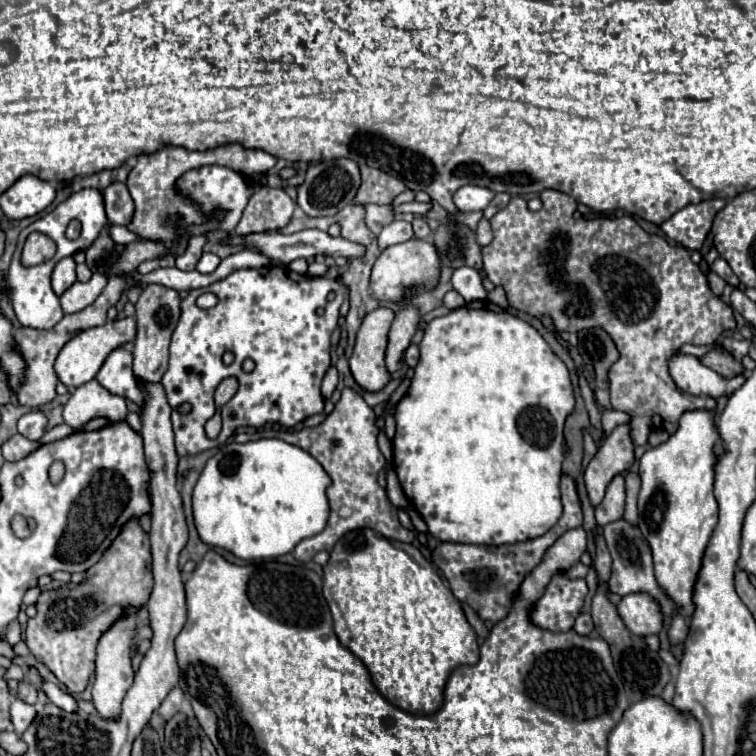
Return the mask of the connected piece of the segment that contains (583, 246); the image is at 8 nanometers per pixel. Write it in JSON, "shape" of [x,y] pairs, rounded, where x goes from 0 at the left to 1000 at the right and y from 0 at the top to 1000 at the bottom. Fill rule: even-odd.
{"shape":[[[724,250],[718,253],[716,258],[716,266],[718,266],[718,274],[716,279],[700,279],[697,276],[697,266],[689,263],[689,261],[679,261],[673,266],[673,271],[668,276],[663,276],[660,282],[652,284],[649,290],[649,303],[652,303],[652,319],[639,329],[639,348],[642,348],[642,358],[644,358],[644,366],[657,377],[663,374],[671,385],[671,396],[673,396],[673,403],[679,403],[681,409],[687,411],[694,411],[700,417],[708,417],[708,419],[716,419],[716,417],[729,417],[731,425],[734,425],[734,433],[737,438],[769,438],[769,435],[779,435],[779,433],[798,433],[808,448],[813,451],[816,462],[819,462],[819,478],[806,488],[806,517],[808,517],[808,536],[811,541],[819,541],[819,544],[829,544],[835,546],[835,578],[837,578],[837,586],[840,589],[856,589],[856,578],[861,573],[864,565],[872,565],[872,567],[880,567],[882,573],[893,573],[893,567],[898,567],[898,552],[909,544],[919,544],[919,541],[938,541],[943,544],[948,538],[948,530],[943,525],[919,525],[919,522],[911,522],[911,520],[903,520],[893,504],[888,504],[888,496],[882,493],[882,478],[888,478],[888,472],[898,464],[901,456],[906,454],[914,454],[914,456],[943,456],[948,451],[948,446],[962,438],[962,435],[970,435],[972,433],[972,422],[970,422],[970,411],[964,403],[959,403],[951,393],[946,393],[938,382],[938,374],[935,374],[935,366],[927,361],[927,356],[914,345],[914,337],[906,327],[901,324],[893,324],[888,327],[877,313],[869,313],[869,311],[858,311],[853,308],[835,284],[824,284],[824,287],[816,287],[816,290],[803,290],[803,287],[792,287],[792,290],[763,290],[758,287],[761,282],[761,263],[753,261],[750,255],[742,255],[742,253],[734,253],[734,250]],[[860,319],[872,319],[877,332],[880,332],[880,343],[873,348],[854,348],[853,344],[844,336],[845,324],[851,321],[858,321]]]}

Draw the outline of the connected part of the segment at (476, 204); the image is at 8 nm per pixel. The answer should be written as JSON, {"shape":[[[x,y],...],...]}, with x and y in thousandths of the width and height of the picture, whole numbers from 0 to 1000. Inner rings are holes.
{"shape":[[[615,245],[615,247],[602,253],[599,269],[604,271],[607,279],[615,279],[615,282],[620,282],[620,279],[639,279],[652,261],[655,261],[655,255],[642,250],[642,247]]]}

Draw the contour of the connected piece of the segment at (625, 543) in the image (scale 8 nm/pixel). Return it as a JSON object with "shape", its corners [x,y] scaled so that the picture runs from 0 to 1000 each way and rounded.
{"shape":[[[827,687],[821,689],[813,689],[813,692],[806,692],[798,697],[798,710],[800,710],[800,718],[806,724],[806,731],[811,737],[811,755],[808,755],[808,766],[806,766],[806,779],[816,784],[824,782],[824,787],[832,787],[832,784],[856,784],[861,787],[872,803],[874,803],[874,811],[877,816],[888,816],[893,803],[890,798],[882,792],[882,787],[874,782],[874,776],[869,774],[866,769],[866,761],[864,761],[864,742],[861,742],[861,726],[858,726],[858,718],[851,713],[848,702],[837,694],[832,694]]]}

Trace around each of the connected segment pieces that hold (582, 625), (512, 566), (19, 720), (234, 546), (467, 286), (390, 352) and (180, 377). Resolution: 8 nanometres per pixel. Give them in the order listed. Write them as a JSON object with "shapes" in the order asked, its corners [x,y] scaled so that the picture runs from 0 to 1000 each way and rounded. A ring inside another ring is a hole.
{"shapes":[[[[769,811],[763,819],[761,819],[761,827],[758,832],[766,837],[766,840],[779,840],[784,835],[784,821],[776,811]]],[[[743,630],[741,636],[742,663],[745,663],[745,681],[729,697],[721,708],[710,713],[700,713],[692,718],[676,718],[676,721],[623,721],[623,718],[581,718],[570,737],[573,747],[583,755],[583,761],[591,766],[594,779],[599,787],[610,795],[618,798],[644,827],[657,827],[665,821],[679,800],[679,792],[687,784],[687,774],[692,771],[694,761],[702,758],[718,739],[721,729],[753,700],[769,697],[771,694],[771,681],[769,681],[769,668],[762,639],[758,639],[751,630]]],[[[20,925],[20,927],[15,930],[15,956],[17,956],[20,970],[28,972],[28,970],[38,962],[38,956],[46,951],[46,943],[49,943],[49,940],[46,940],[44,933],[36,933],[36,930]]],[[[343,581],[329,586],[303,586],[292,591],[271,615],[255,649],[255,684],[269,718],[306,729],[311,737],[332,742],[385,731],[388,724],[427,702],[433,694],[433,642],[438,631],[401,594],[374,581]]],[[[607,353],[599,361],[599,382],[607,385],[618,401],[623,398],[636,398],[644,393],[644,385],[636,377],[636,366],[628,356],[623,353]]],[[[538,406],[533,411],[525,414],[517,438],[515,438],[515,456],[512,456],[512,467],[509,467],[509,483],[515,493],[522,493],[528,488],[530,472],[536,467],[536,462],[544,454],[544,446],[552,438],[552,427],[554,427],[554,411],[549,406]]],[[[369,353],[313,356],[271,382],[250,385],[239,398],[239,422],[226,448],[224,485],[213,501],[228,540],[234,602],[247,604],[290,591],[313,565],[348,565],[351,560],[388,565],[406,552],[425,546],[425,504],[438,483],[435,446],[446,433],[454,396],[456,377],[451,372],[430,366],[411,369]],[[271,385],[290,390],[290,401],[282,409],[263,409],[258,403],[258,396]],[[438,385],[443,388],[443,396],[433,398]],[[422,406],[430,406],[427,417],[419,417]],[[298,464],[311,470],[306,483],[298,483],[292,475]],[[327,472],[337,478],[332,493],[319,488],[319,480]],[[298,499],[313,499],[316,517],[303,530],[303,546],[298,549],[292,575],[276,581],[271,575],[271,560],[284,549],[282,517]],[[242,533],[253,536],[250,546],[234,544]]]]}

